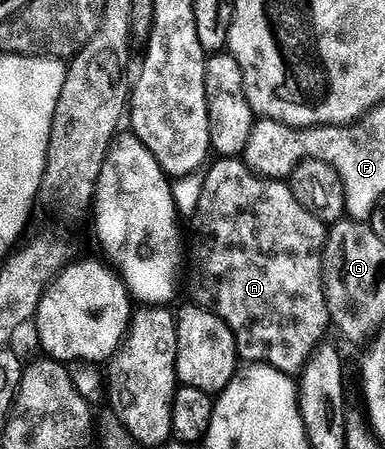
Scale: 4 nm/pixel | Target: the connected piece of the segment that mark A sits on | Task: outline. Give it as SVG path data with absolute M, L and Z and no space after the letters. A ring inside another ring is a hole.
M240 157L216 159L213 167L210 165L204 171L201 184L202 194L199 196L198 208L191 215L193 221L193 239L187 242L187 278L189 274L189 290L193 293L192 301L220 316L231 328L237 345L237 357L245 364L264 364L274 366L279 372L290 376L300 375L310 356L317 351L318 346L326 341L325 333L331 330L327 296L325 295L325 240L327 237L326 223L319 221L291 192L288 181L261 178L253 173Z

